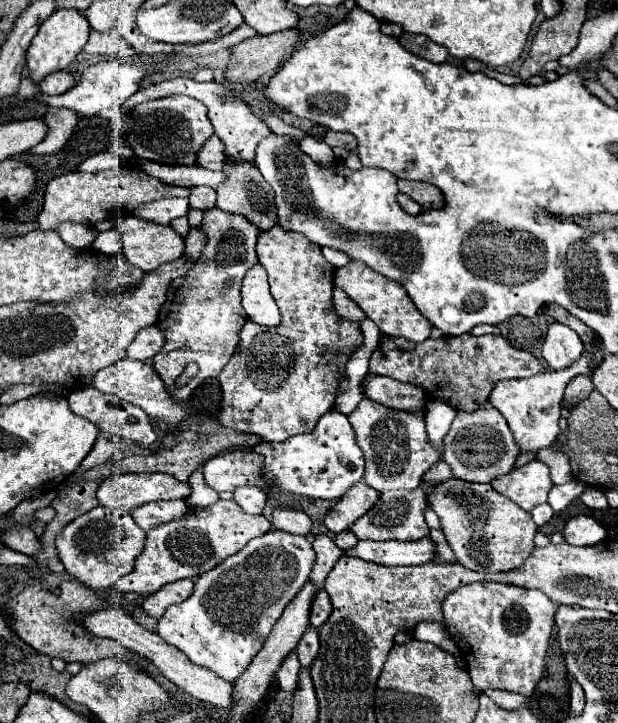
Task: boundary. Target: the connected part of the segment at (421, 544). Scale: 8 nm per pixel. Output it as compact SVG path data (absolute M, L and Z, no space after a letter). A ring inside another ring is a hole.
M431 538L425 540L417 540L417 544L409 544L409 542L357 542L353 548L345 550L345 556L353 556L353 558L361 558L365 562L375 562L375 564L383 564L383 566L413 566L413 564L421 564L421 562L429 562L433 560L433 542Z

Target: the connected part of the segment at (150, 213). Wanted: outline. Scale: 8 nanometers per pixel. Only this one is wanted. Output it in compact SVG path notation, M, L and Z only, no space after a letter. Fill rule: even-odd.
M163 198L163 200L149 202L149 204L141 204L137 208L135 216L143 218L143 220L151 220L155 224L169 226L169 222L173 218L179 218L179 216L187 214L187 210L189 210L187 198Z

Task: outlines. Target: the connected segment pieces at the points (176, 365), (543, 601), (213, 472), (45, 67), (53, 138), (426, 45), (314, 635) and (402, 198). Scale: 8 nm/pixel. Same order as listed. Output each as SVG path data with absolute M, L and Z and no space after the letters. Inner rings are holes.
M211 208L203 212L201 230L207 236L203 252L185 276L175 278L169 284L167 300L157 320L157 328L165 336L165 344L161 352L153 356L153 368L177 400L187 400L205 378L219 376L221 368L229 362L229 356L237 348L239 330L247 320L241 306L241 282L245 272L257 264L255 244L259 232L245 216ZM189 362L199 366L197 376L185 386L175 386Z
M475 582L451 592L443 602L445 626L469 666L475 692L487 688L531 696L545 664L557 604L541 590L511 584Z
M231 450L207 460L203 476L217 492L233 492L245 484L253 484L269 492L269 482L261 478L261 456L253 450Z
M61 8L61 10L53 12L39 26L39 32L31 40L31 46L27 50L27 68L31 72L29 78L35 84L39 84L39 80L43 80L45 76L49 76L51 72L65 70L75 60L75 56L83 50L83 46L87 44L87 32L89 32L89 22L85 20L85 16L79 10Z
M49 106L47 116L49 118L45 118L45 120L49 122L51 132L43 142L39 142L37 146L33 146L29 150L31 154L53 154L53 152L57 152L65 144L65 140L71 136L71 132L73 132L73 128L77 124L77 116L69 108L53 108L53 106Z
M403 34L399 38L399 42L403 44L405 50L429 60L429 62L445 62L447 58L447 48L445 46L439 46L435 44L433 40L429 40L427 36L423 34Z
M311 626L311 628L303 634L303 638L301 638L299 646L297 646L297 656L299 656L301 666L311 664L311 662L315 660L317 652L319 652L319 632L317 632L317 628Z
M397 194L397 202L399 202L399 206L407 212L407 214L419 214L421 212L421 206L417 204L417 202L413 202L409 196L405 196L405 194Z

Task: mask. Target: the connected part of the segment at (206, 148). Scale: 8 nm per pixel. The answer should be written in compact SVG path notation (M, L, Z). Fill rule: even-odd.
M211 136L197 152L197 164L207 170L223 170L223 162L225 162L225 146L221 144L221 140L217 140L217 136Z

